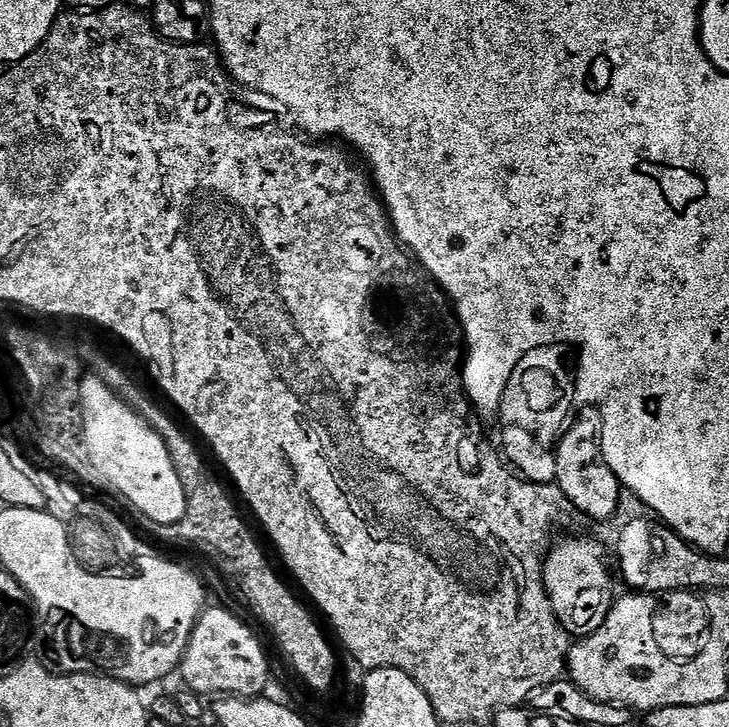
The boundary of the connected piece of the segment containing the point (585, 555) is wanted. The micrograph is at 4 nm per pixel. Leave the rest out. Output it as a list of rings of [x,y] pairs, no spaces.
[[[572,536],[555,544],[556,541],[547,549],[542,560],[544,590],[561,629],[565,633],[573,632],[573,637],[583,638],[604,625],[614,603],[612,576],[604,561],[604,548],[598,541],[587,540],[584,536]]]

